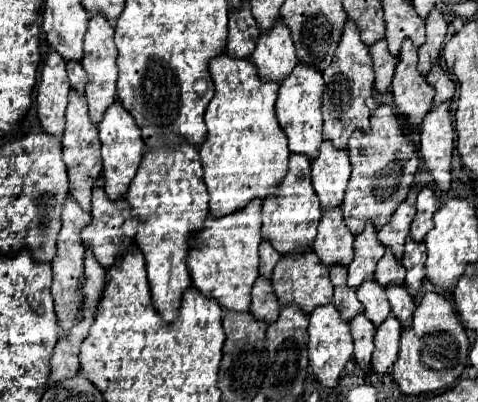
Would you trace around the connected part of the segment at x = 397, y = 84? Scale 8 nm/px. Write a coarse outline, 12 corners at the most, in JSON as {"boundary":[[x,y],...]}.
{"boundary":[[403,42],[391,84],[395,112],[419,126],[433,90],[417,72],[417,50]]}

